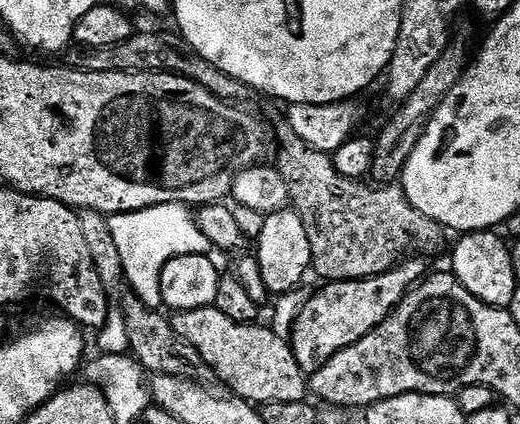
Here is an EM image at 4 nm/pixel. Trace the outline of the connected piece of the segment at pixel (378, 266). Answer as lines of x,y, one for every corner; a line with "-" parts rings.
288,123
281,125
281,130
275,133
275,153
277,149
277,161
275,160
275,168
279,171
279,175
283,175
283,179
289,188
289,200
292,208
296,209
297,214
303,219
303,227
307,227
307,239
311,243
311,259
313,260
312,272
318,273
322,277
322,282
331,281
362,281
368,277
378,277
387,271
391,271
395,266
406,260
410,254
426,255
425,253
437,253
445,245
446,230
435,219
431,219
427,215
423,215
423,211
415,211
415,207
411,207
411,203
407,199
407,195
401,190
400,184
378,185
376,183
368,183
364,180
352,181
343,175
339,175
339,171
335,171
335,163
330,154
323,151
315,151
315,147
307,147
307,143
303,139
299,139
299,135
295,135
295,131
291,131

